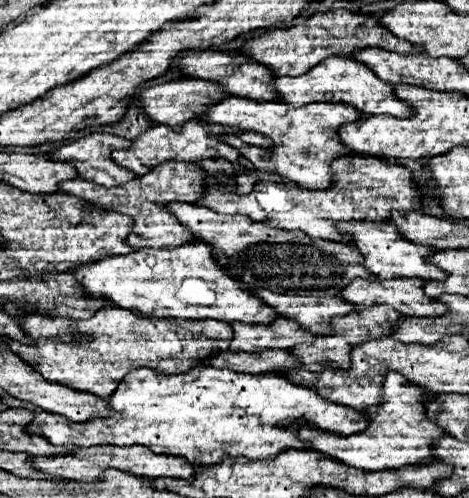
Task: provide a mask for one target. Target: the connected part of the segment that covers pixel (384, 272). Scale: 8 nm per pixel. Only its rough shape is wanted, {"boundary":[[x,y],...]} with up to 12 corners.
{"boundary":[[335,221],[377,277],[443,281],[389,223]]}

